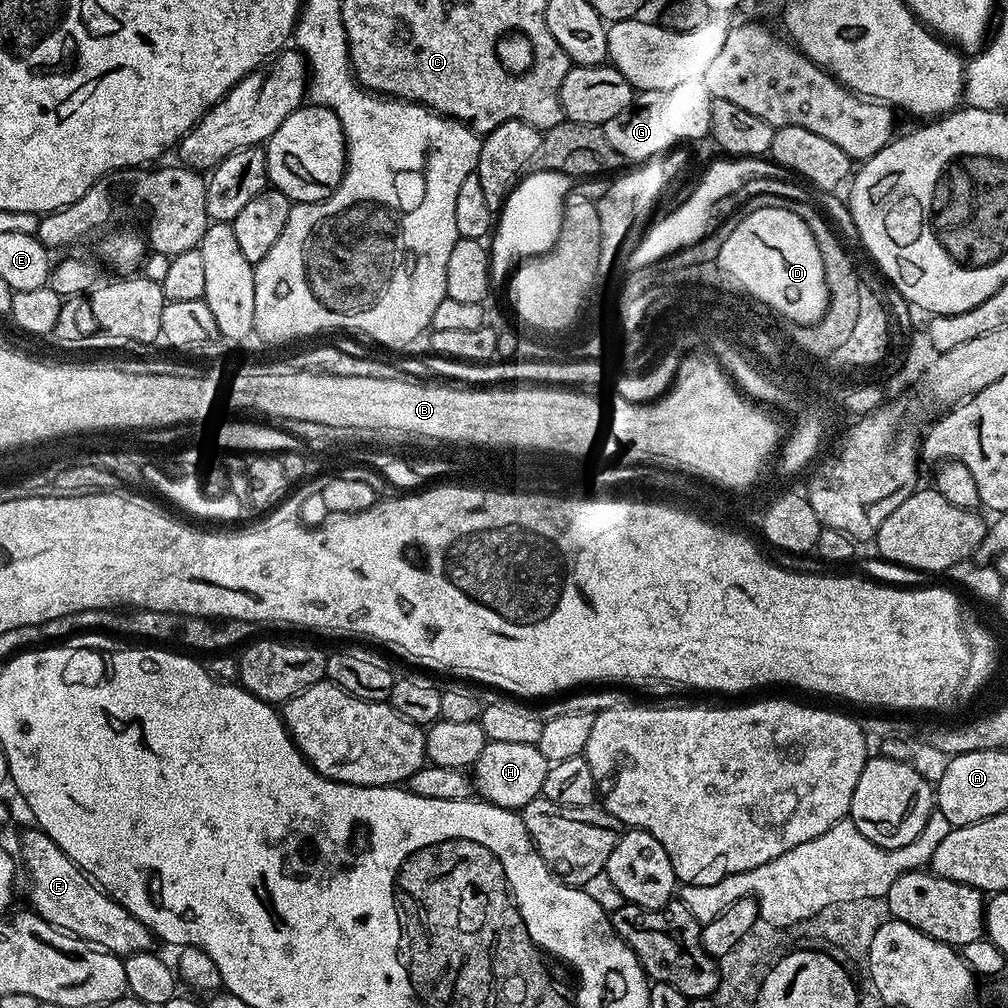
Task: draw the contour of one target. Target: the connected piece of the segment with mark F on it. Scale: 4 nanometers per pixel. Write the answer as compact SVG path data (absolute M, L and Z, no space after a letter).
M31 831L25 834L20 844L20 852L24 855L22 868L28 871L28 880L32 883L28 888L28 896L32 899L31 911L60 931L69 932L121 958L135 952L147 952L153 947L154 937L150 928L138 922L130 910L123 908L74 861L66 858L66 854L62 854L60 847L46 833Z

